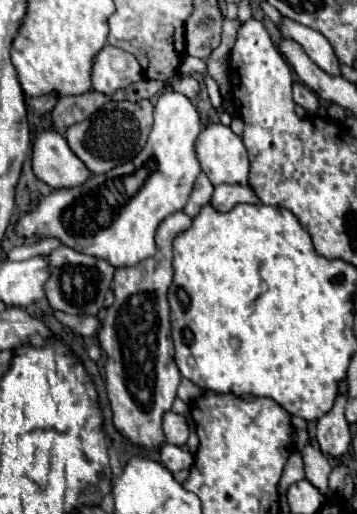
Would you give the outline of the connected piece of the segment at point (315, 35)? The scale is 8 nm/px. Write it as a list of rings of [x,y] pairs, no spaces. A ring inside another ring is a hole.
[[[286,16],[280,18],[276,28],[278,28],[282,38],[300,44],[302,50],[306,52],[306,56],[316,66],[320,66],[324,72],[328,72],[332,76],[340,74],[340,64],[336,60],[336,54],[334,54],[330,42],[320,32],[316,32],[316,30],[312,30],[308,26],[302,26],[302,24],[286,18]]]

